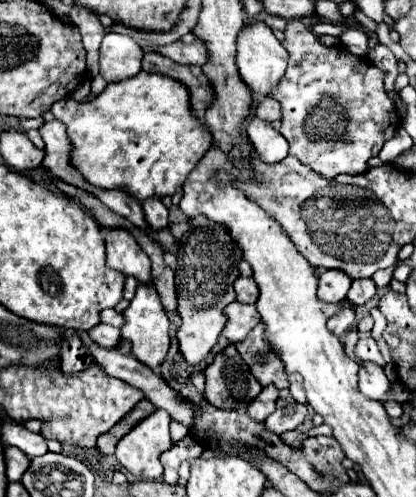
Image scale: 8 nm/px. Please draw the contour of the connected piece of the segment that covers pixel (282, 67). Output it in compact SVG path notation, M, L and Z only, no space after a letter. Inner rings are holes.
M256 21L256 23L250 23L250 25L242 27L242 31L238 33L238 57L236 57L236 61L238 61L238 69L240 69L240 75L242 75L244 83L254 93L270 95L272 89L276 89L276 85L280 81L280 79L274 79L274 73L284 73L286 71L288 51L274 37L272 29L266 23ZM274 53L278 53L278 63L274 61Z

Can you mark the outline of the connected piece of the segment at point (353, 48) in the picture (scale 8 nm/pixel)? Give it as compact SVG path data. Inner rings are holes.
M350 23L344 25L344 33L340 35L340 41L350 53L354 53L358 57L366 57L366 53L368 53L368 33L362 31L360 27L354 27Z

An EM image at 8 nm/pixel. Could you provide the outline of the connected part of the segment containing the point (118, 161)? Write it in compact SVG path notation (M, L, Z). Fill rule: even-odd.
M140 71L132 79L118 83L108 83L106 89L88 103L78 103L72 97L64 97L50 107L52 115L68 127L70 139L74 143L72 163L74 167L96 187L102 189L122 189L128 191L138 201L148 197L174 195L198 165L204 153L214 145L208 127L190 111L190 91L182 87L176 79L166 75L150 75Z

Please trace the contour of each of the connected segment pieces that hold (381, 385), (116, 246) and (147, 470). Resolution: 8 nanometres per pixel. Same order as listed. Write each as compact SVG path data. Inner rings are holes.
M360 361L360 371L358 371L358 387L360 391L376 401L382 401L386 391L388 391L388 379L384 375L384 369L372 361Z
M108 229L104 241L110 269L116 269L126 277L136 277L140 283L150 283L150 257L128 229Z
M156 409L148 419L144 419L142 423L138 423L128 435L124 435L120 439L120 443L116 445L116 459L118 463L136 479L144 479L144 481L156 481L162 477L162 463L160 463L160 455L164 451L168 451L172 447L172 439L170 439L170 415L162 409Z

